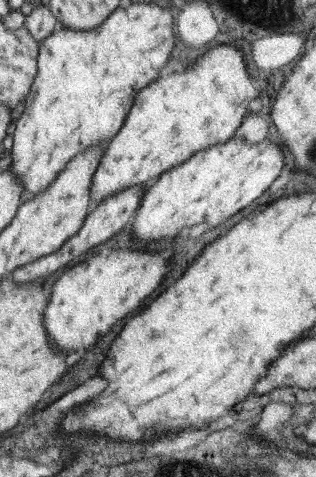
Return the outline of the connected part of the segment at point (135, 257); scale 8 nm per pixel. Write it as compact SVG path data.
M125 248L117 252L97 252L69 268L51 289L44 311L44 328L50 345L62 351L89 349L97 339L107 335L117 321L141 307L141 301L147 299L171 271L168 264L169 261L161 258L161 253Z

